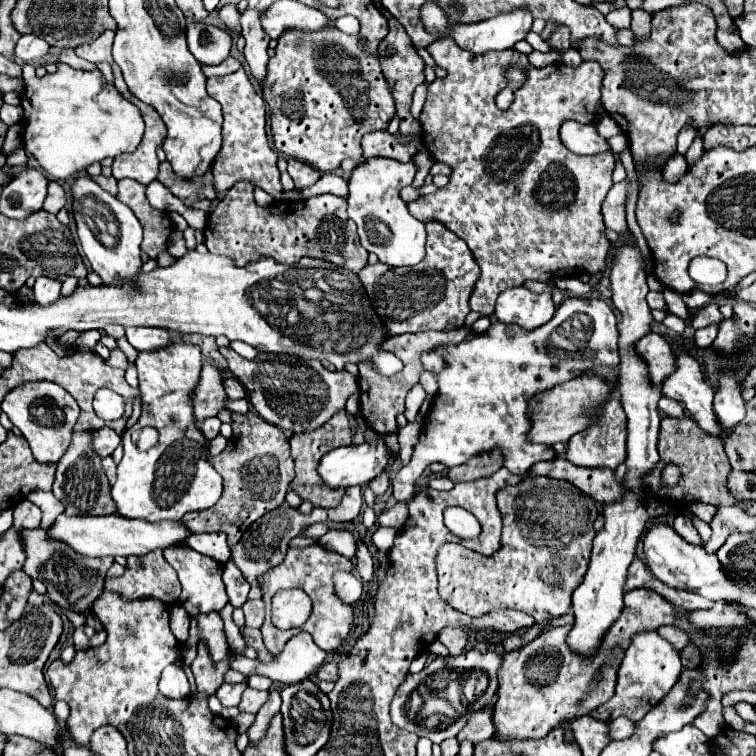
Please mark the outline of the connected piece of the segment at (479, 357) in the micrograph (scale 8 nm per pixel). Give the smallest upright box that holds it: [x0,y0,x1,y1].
[402,297,620,481]

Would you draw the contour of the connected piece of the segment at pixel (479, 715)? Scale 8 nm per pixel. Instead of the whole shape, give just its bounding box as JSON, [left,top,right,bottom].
[458,705,496,743]

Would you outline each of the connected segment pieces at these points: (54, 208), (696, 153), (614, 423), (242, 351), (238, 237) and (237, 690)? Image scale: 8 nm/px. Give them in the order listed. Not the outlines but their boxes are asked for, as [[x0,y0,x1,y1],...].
[[42,181,66,215],[686,133,704,165],[566,397,626,471],[230,341,257,360],[204,189,368,273],[216,683,246,707]]

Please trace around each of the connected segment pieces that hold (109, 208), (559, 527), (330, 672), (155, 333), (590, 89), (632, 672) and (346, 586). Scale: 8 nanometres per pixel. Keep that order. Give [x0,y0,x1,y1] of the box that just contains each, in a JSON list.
[[72,183,142,283],[436,477,598,621],[316,663,336,681],[126,327,170,351],[406,39,614,315],[590,631,680,723],[334,571,362,603]]

